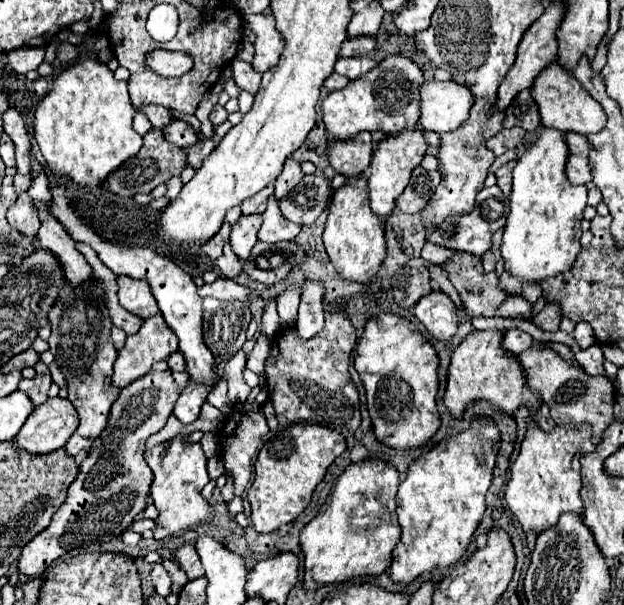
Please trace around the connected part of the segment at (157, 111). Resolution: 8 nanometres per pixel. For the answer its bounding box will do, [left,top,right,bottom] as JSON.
[138,104,174,128]

